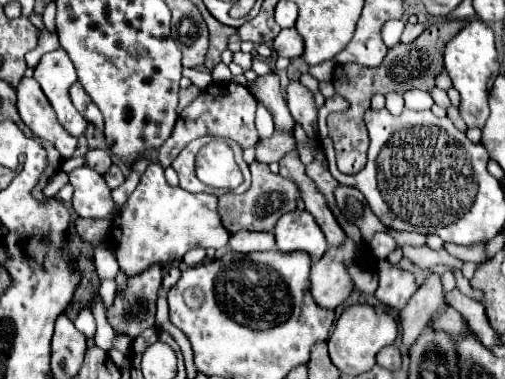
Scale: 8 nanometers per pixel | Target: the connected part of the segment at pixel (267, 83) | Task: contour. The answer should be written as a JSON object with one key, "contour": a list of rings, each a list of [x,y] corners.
{"contour":[[[269,72],[265,76],[259,76],[259,78],[253,80],[251,88],[253,88],[255,96],[259,98],[259,102],[271,112],[271,116],[275,120],[275,128],[293,130],[295,120],[291,118],[287,102],[285,102],[285,98],[281,94],[279,74],[277,72]]]}

